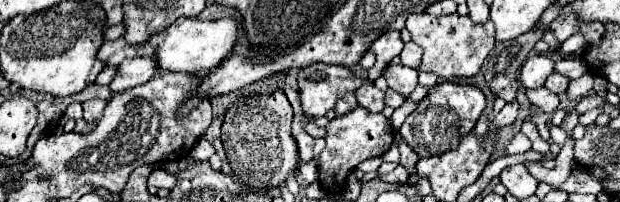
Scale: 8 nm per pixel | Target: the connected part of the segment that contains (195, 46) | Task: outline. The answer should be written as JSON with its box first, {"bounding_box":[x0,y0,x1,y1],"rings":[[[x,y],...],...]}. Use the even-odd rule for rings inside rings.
{"bounding_box":[147,17,241,73],"rings":[[[179,17],[175,19],[163,33],[153,35],[147,45],[157,47],[157,63],[161,71],[181,71],[181,73],[199,73],[209,71],[215,65],[221,65],[231,49],[237,43],[241,25],[233,17],[223,17],[217,21],[203,21],[195,17]]]}

